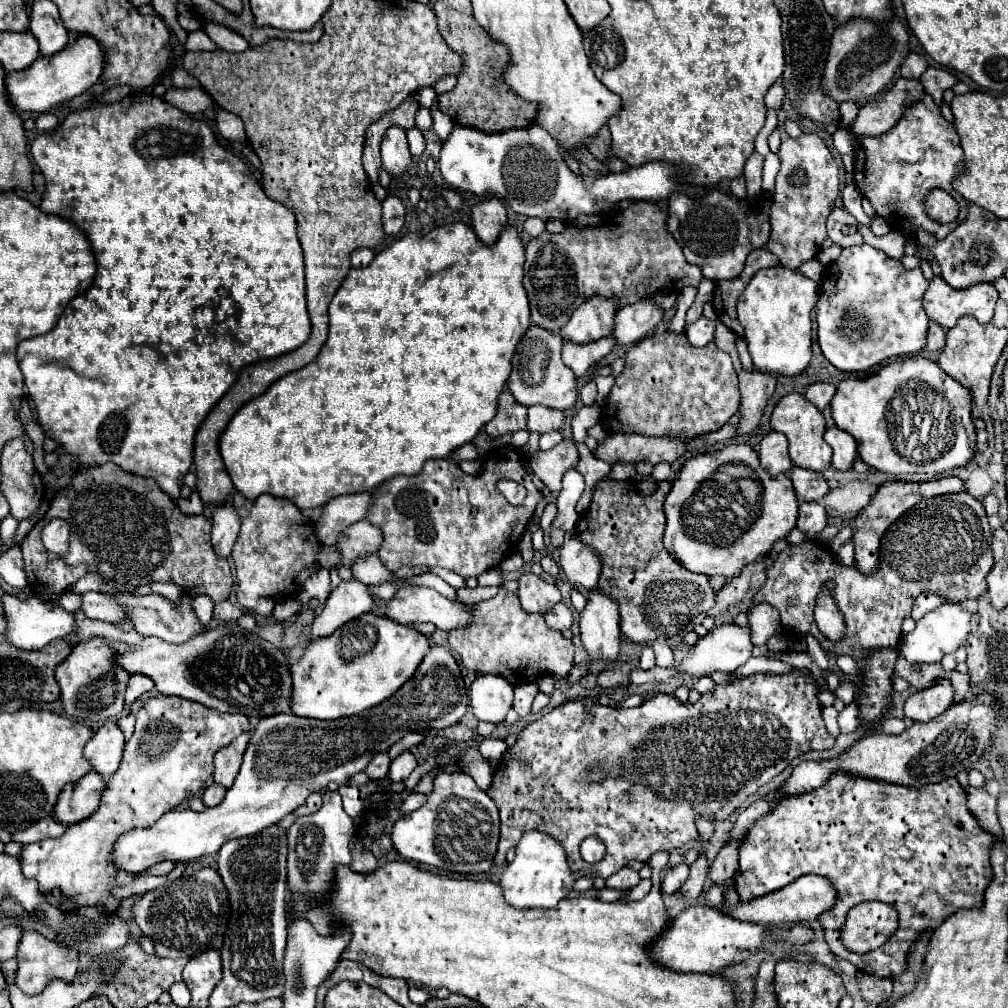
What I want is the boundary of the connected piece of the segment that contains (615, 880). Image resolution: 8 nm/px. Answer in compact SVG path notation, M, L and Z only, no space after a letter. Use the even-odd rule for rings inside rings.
M628 867L620 869L618 873L606 879L606 887L614 887L614 889L632 889L638 883L640 883L640 875Z

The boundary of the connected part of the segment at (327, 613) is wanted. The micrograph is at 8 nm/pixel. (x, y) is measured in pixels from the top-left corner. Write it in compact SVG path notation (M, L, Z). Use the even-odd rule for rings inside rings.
M356 579L342 581L326 599L324 611L316 615L312 625L312 639L334 633L334 629L342 627L346 621L370 611L372 603L374 595L370 585L364 585Z

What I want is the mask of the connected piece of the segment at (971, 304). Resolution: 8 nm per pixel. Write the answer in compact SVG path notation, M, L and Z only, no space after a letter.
M934 277L924 295L924 311L942 329L952 329L964 315L990 323L998 293L990 283L978 283L970 289L952 289L942 277Z

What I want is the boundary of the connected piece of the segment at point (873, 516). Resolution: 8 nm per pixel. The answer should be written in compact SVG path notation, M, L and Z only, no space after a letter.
M944 477L930 483L902 483L902 481L890 481L884 483L876 495L870 499L870 503L856 515L852 525L852 543L854 543L854 567L862 573L874 573L878 569L878 551L880 551L880 539L884 531L910 507L914 507L920 499L936 497L942 493L958 493L964 489L964 483L958 477Z

